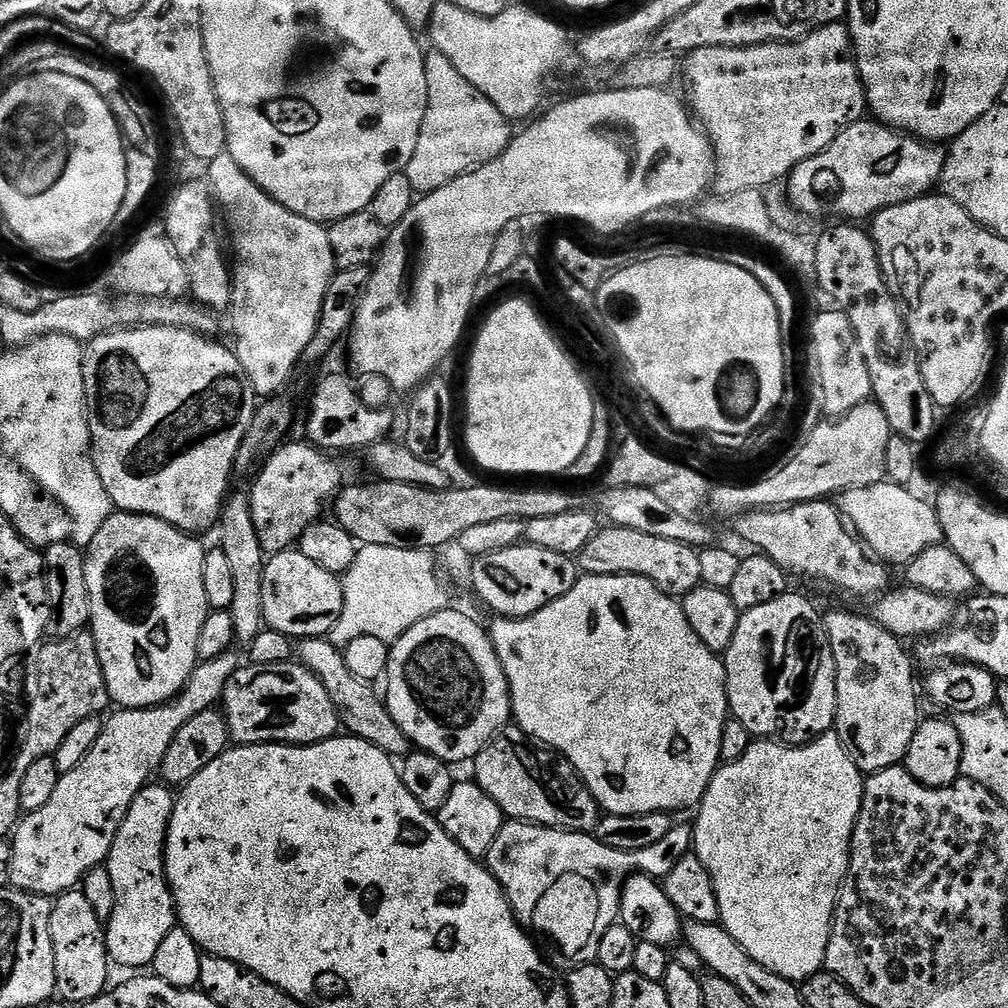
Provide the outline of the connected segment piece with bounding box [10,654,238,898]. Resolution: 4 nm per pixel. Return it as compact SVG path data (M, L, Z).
M225 654L207 662L197 663L188 681L187 688L166 704L158 704L155 708L125 708L116 710L112 717L104 720L104 732L94 742L94 750L74 766L74 770L63 773L54 786L54 794L42 810L27 813L15 825L11 837L12 857L10 858L11 887L31 892L33 896L55 898L62 892L73 891L83 881L90 870L101 867L110 854L110 846L114 846L114 838L126 818L126 810L130 810L130 802L138 798L138 794L157 775L160 763L170 750L170 742L174 742L174 734L186 726L200 712L208 708L216 708L223 701L228 679L236 673L238 661L232 654Z

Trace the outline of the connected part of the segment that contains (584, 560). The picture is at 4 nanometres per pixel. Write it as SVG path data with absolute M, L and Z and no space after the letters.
M604 526L594 533L590 542L586 542L586 546L582 546L582 550L578 553L578 568L581 573L590 576L641 576L654 582L654 586L658 586L658 590L662 590L667 596L682 598L690 590L701 587L702 566L698 562L699 557L697 549L682 542L654 538L654 534L641 534L639 530Z

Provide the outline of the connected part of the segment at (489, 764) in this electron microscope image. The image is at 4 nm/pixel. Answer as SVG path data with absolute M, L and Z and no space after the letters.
M505 727L477 754L475 784L482 786L482 790L498 802L509 821L541 824L543 828L563 828L565 832L595 833L602 815L595 798L587 790L571 792L566 785L559 784L555 774L544 768L531 746L519 728Z

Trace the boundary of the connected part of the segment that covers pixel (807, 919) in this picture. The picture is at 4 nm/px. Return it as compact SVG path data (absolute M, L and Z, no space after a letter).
M825 734L816 740L811 740L809 744L799 746L789 746L772 738L760 738L748 747L746 754L742 754L742 758L729 764L721 763L720 767L716 769L706 794L700 800L692 830L692 847L695 856L702 862L702 866L706 866L706 870L714 882L714 894L718 894L720 924L728 931L730 938L734 938L734 942L738 942L738 946L742 946L744 953L750 958L754 958L754 962L766 966L766 970L770 970L782 978L803 982L824 968L826 946L830 942L832 933L832 920L836 917L836 901L840 898L840 887L844 885L844 879L848 873L848 859L852 853L854 826L858 822L858 814L862 810L864 782L865 777L835 734Z

